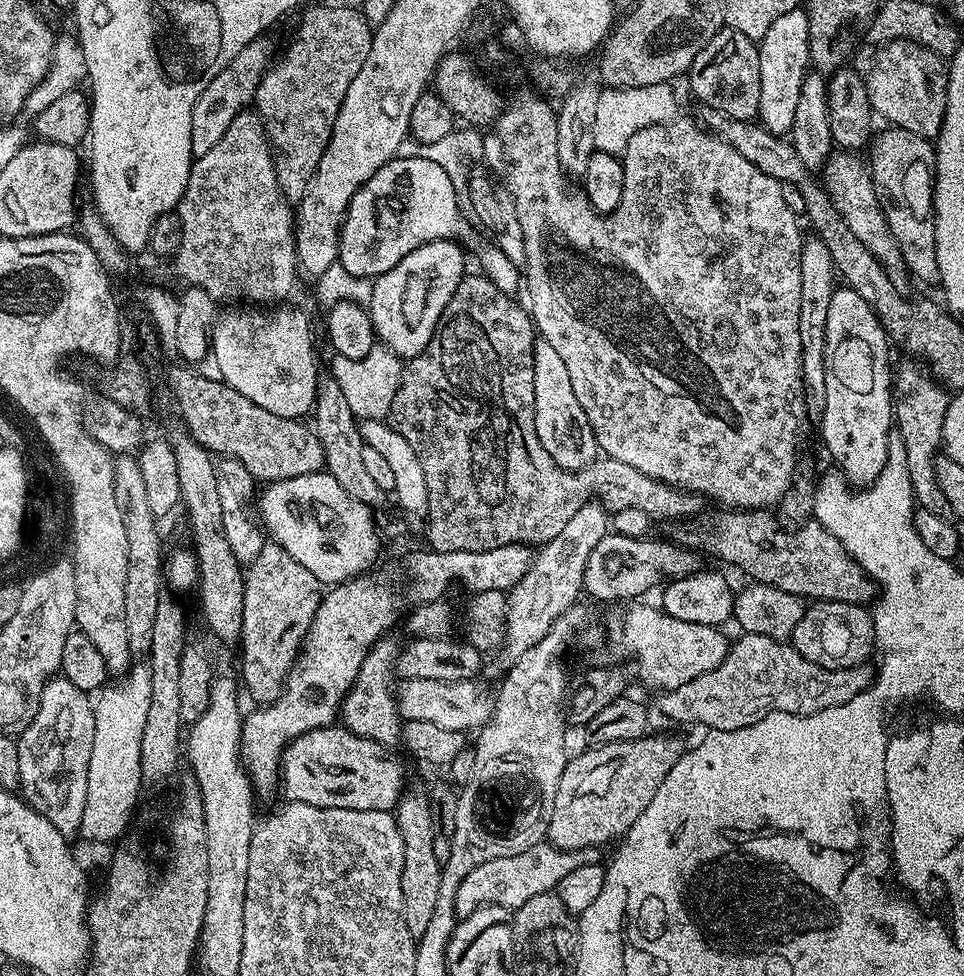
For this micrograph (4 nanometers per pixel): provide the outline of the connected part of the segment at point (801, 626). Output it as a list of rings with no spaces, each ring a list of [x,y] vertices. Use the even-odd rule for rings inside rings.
[[[817,600],[809,603],[802,614],[802,622],[794,626],[790,641],[792,647],[810,662],[823,668],[853,668],[865,663],[874,652],[876,635],[872,625],[872,613],[859,604],[847,604],[837,600]]]

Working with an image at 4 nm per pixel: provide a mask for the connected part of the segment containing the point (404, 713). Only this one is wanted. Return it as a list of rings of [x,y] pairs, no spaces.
[[[434,678],[404,680],[397,697],[401,719],[431,722],[463,733],[478,730],[491,716],[493,701],[489,692],[487,694],[476,683],[474,680],[443,682]]]

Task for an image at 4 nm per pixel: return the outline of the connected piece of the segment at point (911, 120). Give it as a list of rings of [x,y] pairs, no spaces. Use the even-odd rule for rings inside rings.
[[[892,40],[879,50],[864,82],[873,113],[879,119],[881,116],[888,120],[884,122],[889,125],[935,141],[946,114],[948,74],[945,61],[926,46],[910,40]]]

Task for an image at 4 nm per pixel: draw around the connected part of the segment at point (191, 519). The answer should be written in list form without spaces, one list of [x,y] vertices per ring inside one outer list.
[[[173,418],[168,424],[166,443],[174,450],[176,470],[178,472],[178,486],[180,487],[180,504],[188,511],[188,526],[192,530],[191,551],[196,560],[198,573],[198,593],[200,592],[200,612],[204,615],[204,624],[224,644],[235,645],[242,630],[242,598],[244,597],[244,572],[241,562],[234,556],[230,544],[226,540],[223,529],[222,505],[218,498],[217,465],[212,460],[207,448],[203,448],[191,434],[184,421]]]

